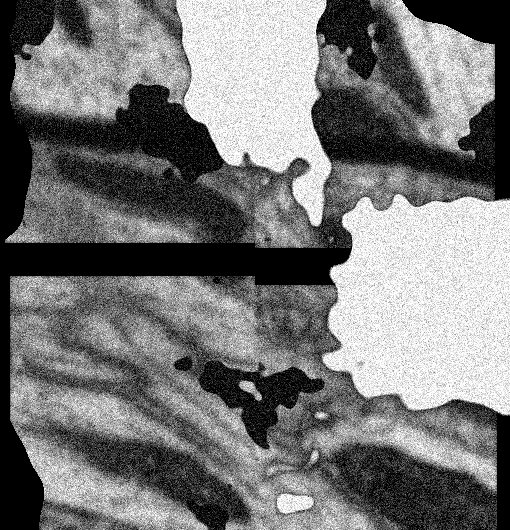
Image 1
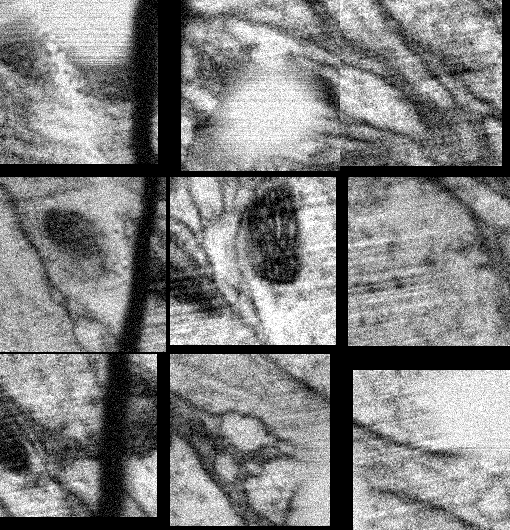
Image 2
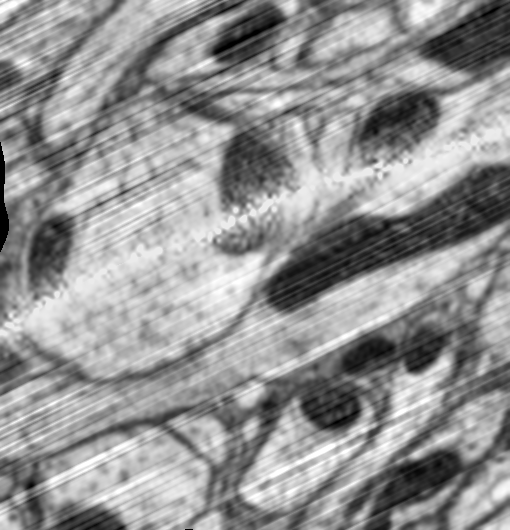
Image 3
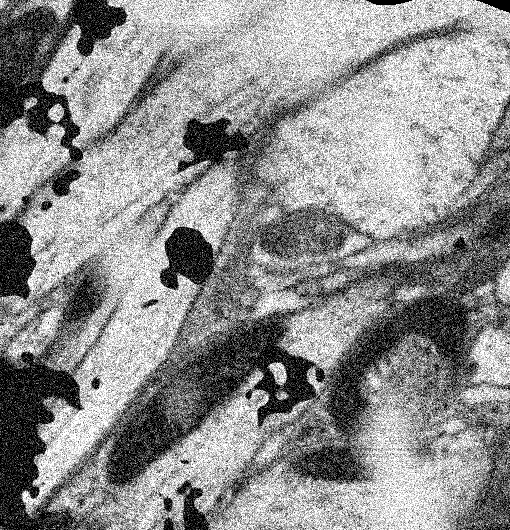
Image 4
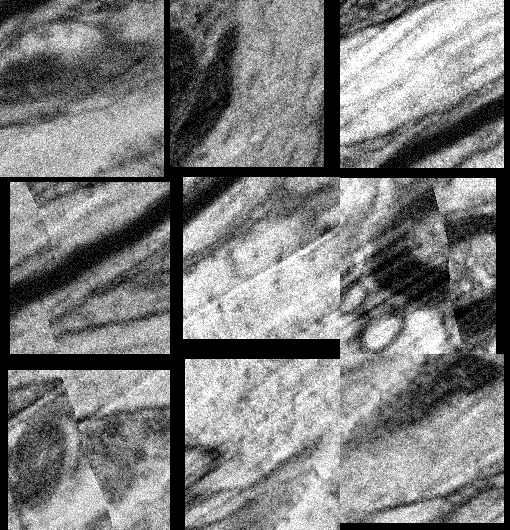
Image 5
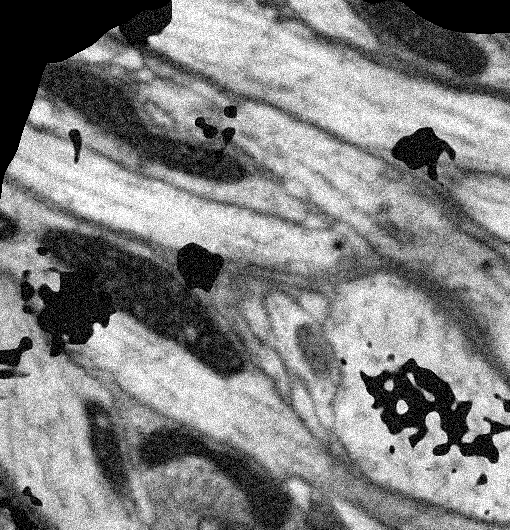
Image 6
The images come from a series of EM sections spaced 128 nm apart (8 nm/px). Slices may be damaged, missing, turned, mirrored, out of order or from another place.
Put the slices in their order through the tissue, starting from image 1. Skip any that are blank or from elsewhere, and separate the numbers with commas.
1, 5, 4, 6, 2, 3

